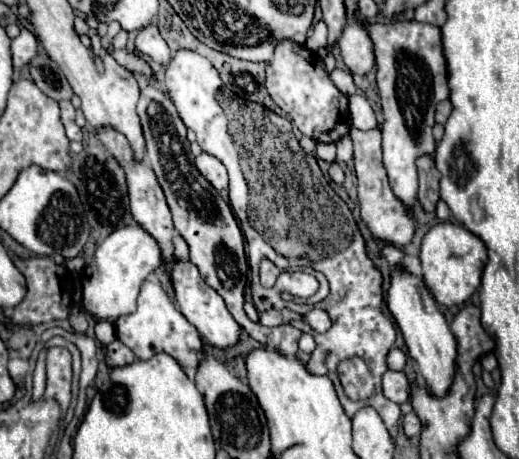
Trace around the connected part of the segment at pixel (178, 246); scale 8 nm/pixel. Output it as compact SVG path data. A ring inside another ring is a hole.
M175 234L175 238L173 238L173 246L175 246L175 260L181 260L181 262L187 262L189 260L189 250L187 250L187 244L185 244L185 240L179 236L179 234Z

